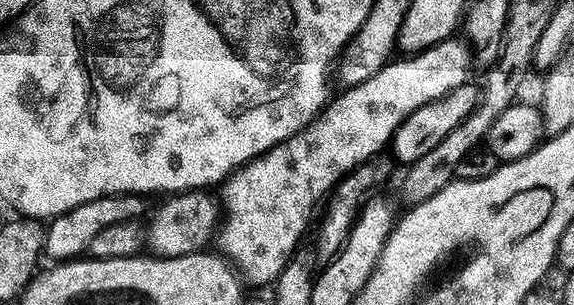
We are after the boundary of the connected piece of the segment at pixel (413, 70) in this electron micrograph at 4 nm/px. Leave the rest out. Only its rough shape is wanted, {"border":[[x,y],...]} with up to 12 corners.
{"border":[[462,39],[392,59],[221,185],[218,251],[275,282],[315,207],[429,102]]}

